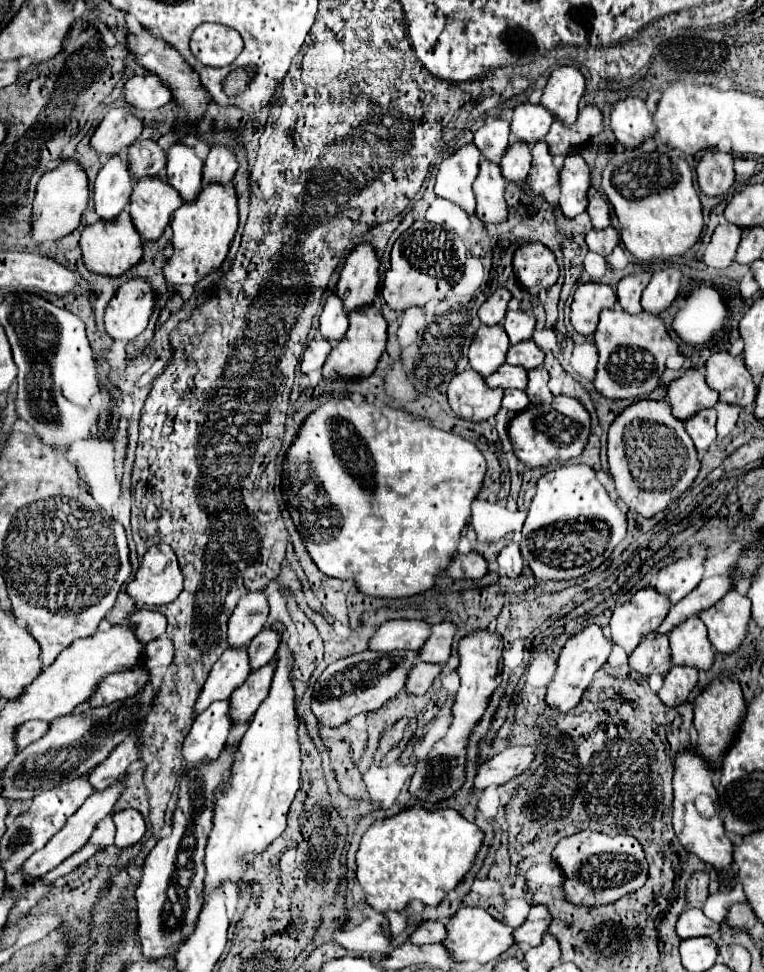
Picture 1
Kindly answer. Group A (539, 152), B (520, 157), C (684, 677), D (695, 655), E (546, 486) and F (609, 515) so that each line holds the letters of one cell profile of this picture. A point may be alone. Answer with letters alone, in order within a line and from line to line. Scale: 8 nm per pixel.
A
B
C
D
E F

